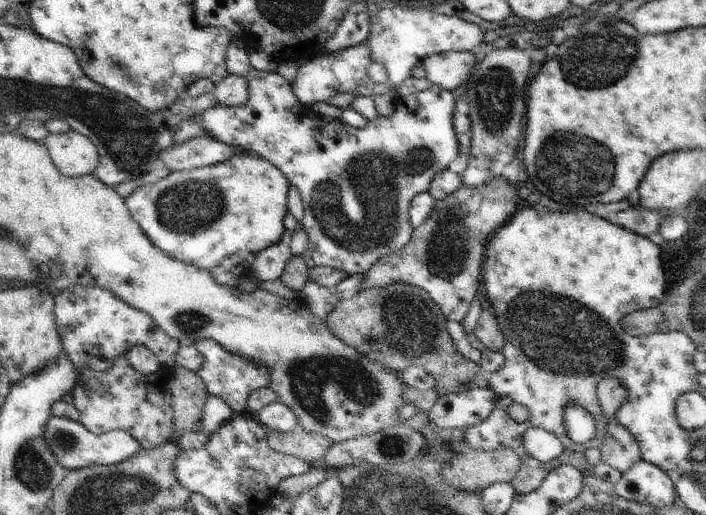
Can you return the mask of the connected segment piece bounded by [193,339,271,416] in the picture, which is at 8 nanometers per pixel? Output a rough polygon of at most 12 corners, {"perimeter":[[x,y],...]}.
{"perimeter":[[214,339],[193,345],[203,356],[196,373],[210,395],[235,415],[248,396],[268,387],[271,370],[223,349]]}

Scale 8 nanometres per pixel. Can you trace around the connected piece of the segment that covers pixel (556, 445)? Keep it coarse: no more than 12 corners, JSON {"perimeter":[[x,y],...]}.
{"perimeter":[[542,427],[523,434],[523,453],[550,462],[564,449],[560,440]]}

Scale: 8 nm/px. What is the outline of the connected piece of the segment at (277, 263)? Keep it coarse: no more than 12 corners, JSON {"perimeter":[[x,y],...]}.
{"perimeter":[[294,233],[258,254],[249,273],[256,281],[282,276],[293,255]]}

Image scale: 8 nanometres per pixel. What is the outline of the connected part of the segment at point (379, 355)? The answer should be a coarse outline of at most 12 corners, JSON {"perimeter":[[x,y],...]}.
{"perimeter":[[406,283],[339,301],[328,330],[388,371],[420,365],[441,397],[491,373]]}

